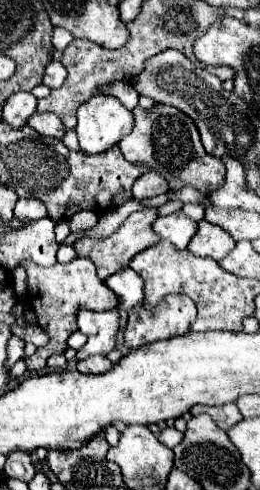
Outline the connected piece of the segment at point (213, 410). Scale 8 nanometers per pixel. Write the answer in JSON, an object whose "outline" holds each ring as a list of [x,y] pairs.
{"outline":[[[228,403],[228,405],[222,405],[222,407],[208,407],[208,405],[194,405],[190,409],[192,415],[200,415],[200,413],[210,413],[214,417],[214,421],[226,431],[230,429],[232,425],[236,425],[238,421],[242,421],[244,417],[240,415],[240,409],[236,403]]]}

